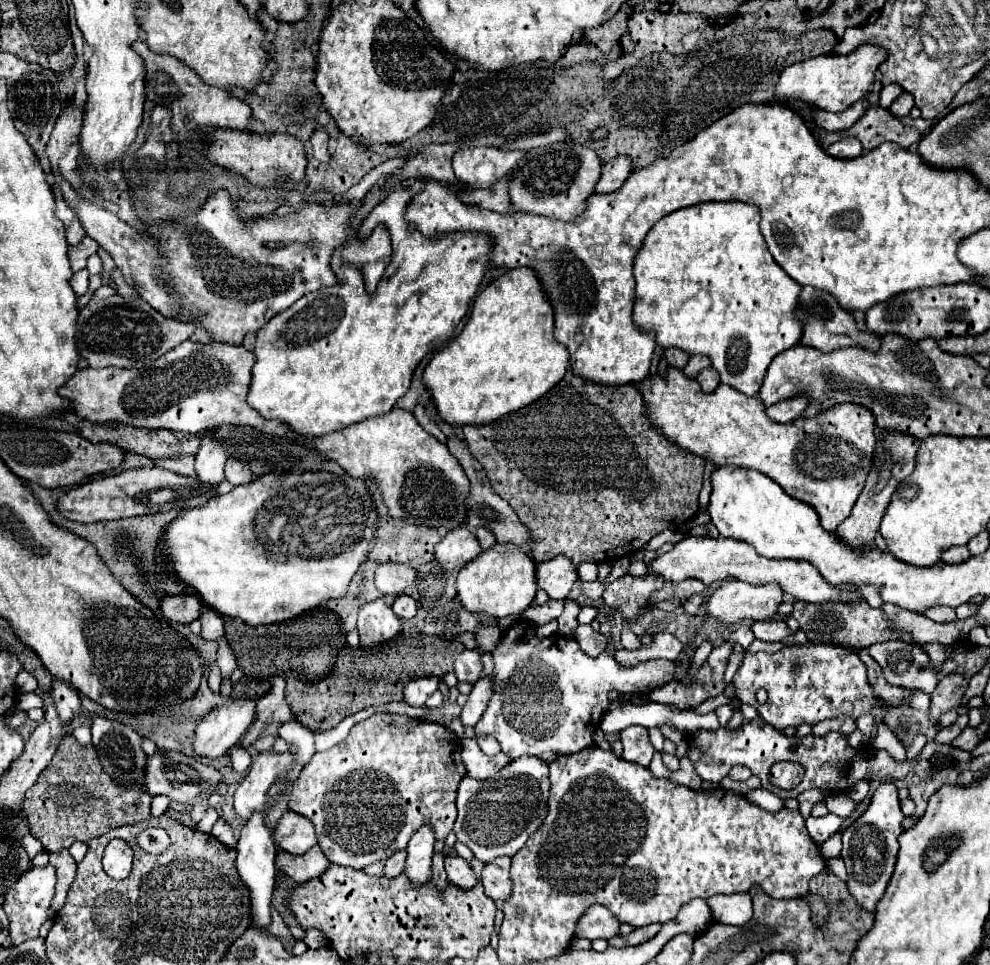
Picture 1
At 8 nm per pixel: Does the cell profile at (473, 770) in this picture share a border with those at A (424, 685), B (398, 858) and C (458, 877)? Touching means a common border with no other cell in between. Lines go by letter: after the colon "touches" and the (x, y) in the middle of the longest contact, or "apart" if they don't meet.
A: apart
B: apart
C: apart

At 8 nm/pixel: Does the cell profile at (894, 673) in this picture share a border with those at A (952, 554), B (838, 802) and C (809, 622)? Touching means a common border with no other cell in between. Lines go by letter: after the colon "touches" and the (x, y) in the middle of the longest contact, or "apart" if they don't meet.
A: apart
B: apart
C: touches (891, 639)

